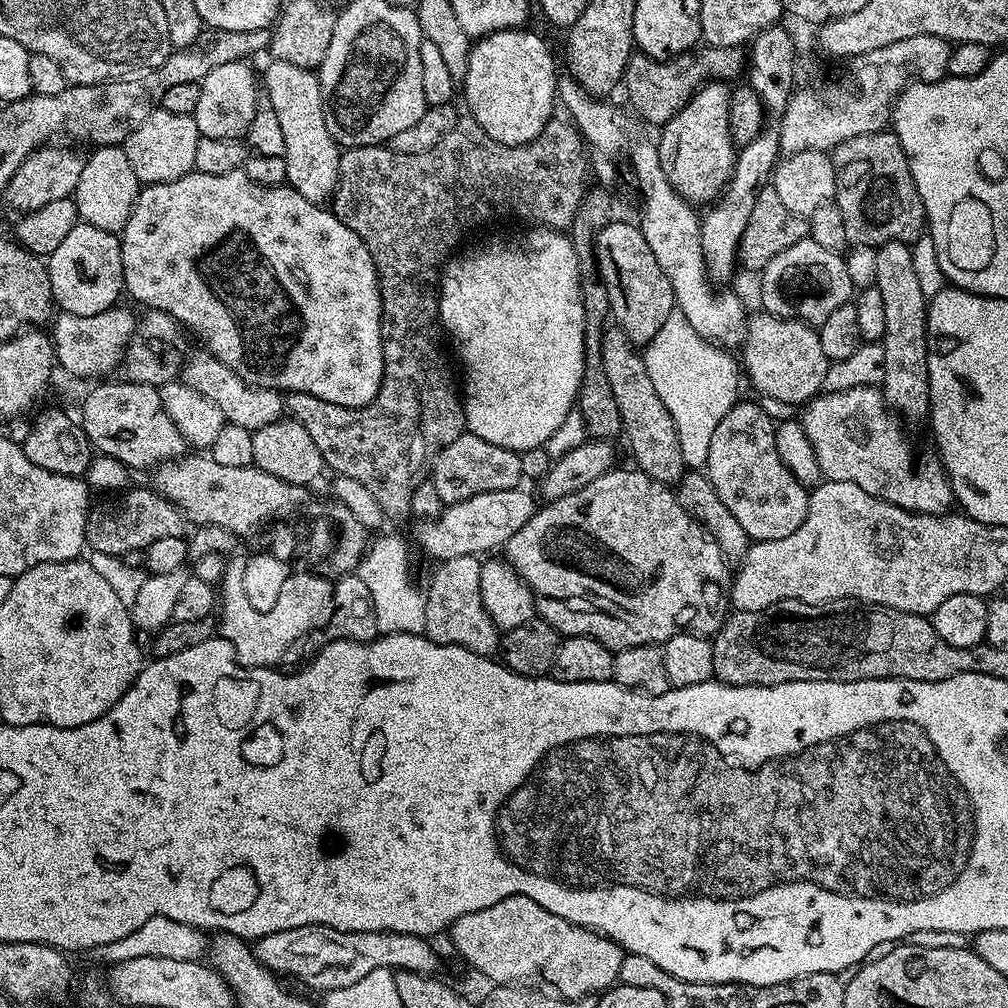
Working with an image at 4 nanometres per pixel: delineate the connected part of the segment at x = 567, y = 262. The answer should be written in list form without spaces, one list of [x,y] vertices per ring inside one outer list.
[[[532,226],[521,236],[512,236],[509,240],[496,240],[485,248],[476,248],[473,252],[453,255],[444,266],[438,285],[440,289],[440,322],[445,333],[452,335],[452,344],[460,355],[460,364],[465,368],[462,376],[462,399],[464,402],[464,422],[467,431],[478,438],[486,438],[486,442],[494,442],[494,446],[502,446],[511,452],[525,452],[535,448],[543,448],[548,443],[550,434],[566,422],[566,414],[570,414],[578,404],[580,383],[584,377],[584,311],[580,297],[580,279],[578,278],[578,258],[574,254],[574,246],[563,231],[547,226]]]

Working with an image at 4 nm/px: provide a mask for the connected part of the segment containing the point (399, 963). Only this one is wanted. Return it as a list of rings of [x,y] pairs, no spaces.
[[[311,924],[310,926],[298,926],[294,930],[278,930],[274,934],[266,934],[261,940],[255,941],[254,951],[256,959],[277,977],[293,976],[301,980],[308,988],[317,988],[321,994],[327,994],[334,990],[342,990],[342,986],[350,986],[360,979],[366,978],[379,968],[391,968],[406,972],[419,972],[432,974],[436,968],[436,952],[431,948],[429,941],[423,936],[411,936],[410,934],[398,934],[397,932],[343,932],[334,930],[325,924]]]

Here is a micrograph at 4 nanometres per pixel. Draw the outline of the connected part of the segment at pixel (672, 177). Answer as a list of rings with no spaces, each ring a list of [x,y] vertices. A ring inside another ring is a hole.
[[[713,80],[705,84],[703,88],[699,88],[690,98],[690,102],[686,102],[686,106],[682,106],[682,110],[678,110],[678,114],[674,114],[674,118],[670,118],[659,129],[658,147],[662,170],[670,186],[674,186],[674,190],[680,197],[693,206],[701,206],[700,204],[708,206],[719,200],[721,192],[724,191],[724,187],[728,185],[734,174],[738,149],[730,138],[731,97],[732,88],[725,81]]]

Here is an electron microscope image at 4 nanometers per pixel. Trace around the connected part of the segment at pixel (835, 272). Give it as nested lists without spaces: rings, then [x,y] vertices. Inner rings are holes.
[[[805,238],[794,242],[782,254],[770,258],[768,265],[762,269],[760,280],[760,300],[763,311],[772,316],[780,316],[783,320],[801,320],[803,324],[819,326],[838,310],[838,306],[849,303],[853,299],[854,289],[850,282],[850,274],[846,274],[846,259],[841,253],[826,250],[826,246],[818,246],[810,238]]]

